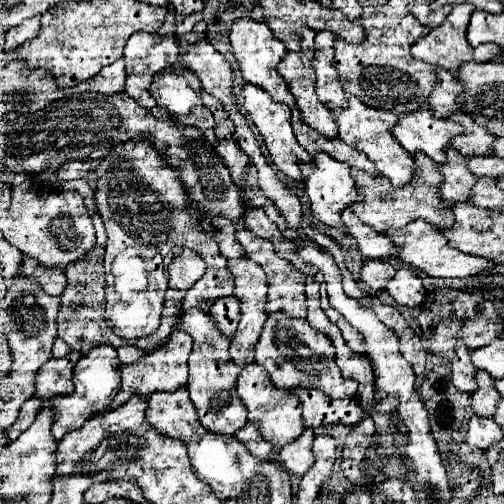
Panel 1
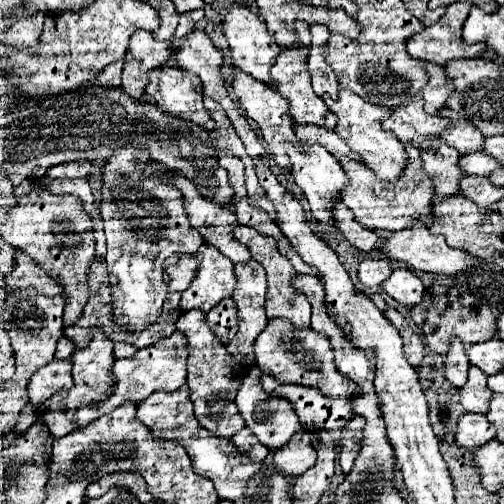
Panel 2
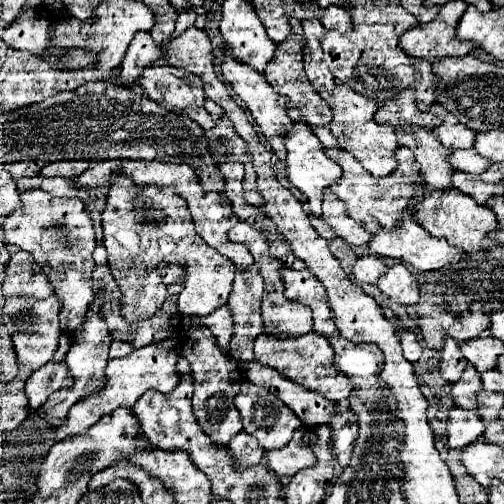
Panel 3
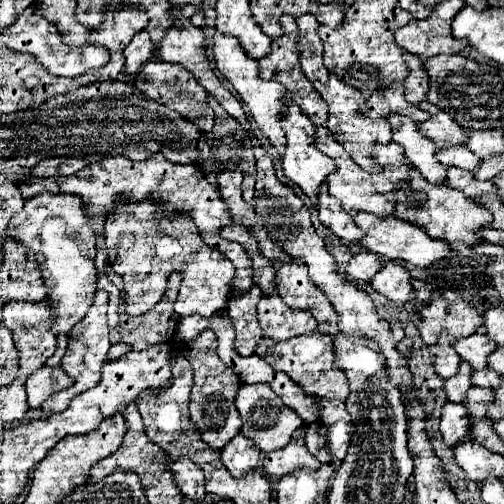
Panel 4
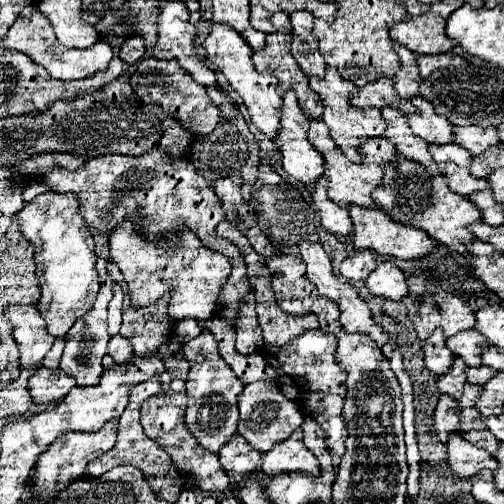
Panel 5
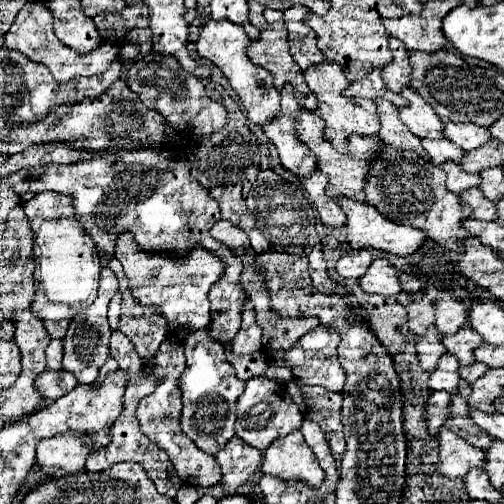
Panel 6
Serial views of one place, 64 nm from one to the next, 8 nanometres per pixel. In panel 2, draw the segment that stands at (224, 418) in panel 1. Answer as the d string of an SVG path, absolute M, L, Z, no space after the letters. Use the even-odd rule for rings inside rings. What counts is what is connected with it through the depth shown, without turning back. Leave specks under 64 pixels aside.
M190 310L180 316L176 328L188 338L188 388L190 400L194 404L194 414L198 422L214 436L232 438L244 428L244 418L240 416L234 398L244 378L244 368L228 356L226 346L212 334L204 322L204 312Z

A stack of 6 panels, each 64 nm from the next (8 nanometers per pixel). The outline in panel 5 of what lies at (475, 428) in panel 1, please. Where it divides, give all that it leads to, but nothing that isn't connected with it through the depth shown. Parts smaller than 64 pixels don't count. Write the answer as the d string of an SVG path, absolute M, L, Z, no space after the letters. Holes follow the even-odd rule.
M440 394L436 410L434 410L434 430L438 434L440 442L448 440L450 432L458 430L458 400L452 396Z

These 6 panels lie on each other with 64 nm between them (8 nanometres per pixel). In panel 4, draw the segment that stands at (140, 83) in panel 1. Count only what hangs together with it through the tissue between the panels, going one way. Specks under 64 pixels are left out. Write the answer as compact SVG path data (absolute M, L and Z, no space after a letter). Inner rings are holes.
M138 32L130 44L124 48L124 58L126 58L126 64L124 64L124 70L130 74L130 72L136 72L144 62L150 60L150 56L154 54L154 44L150 42L150 36L146 32Z

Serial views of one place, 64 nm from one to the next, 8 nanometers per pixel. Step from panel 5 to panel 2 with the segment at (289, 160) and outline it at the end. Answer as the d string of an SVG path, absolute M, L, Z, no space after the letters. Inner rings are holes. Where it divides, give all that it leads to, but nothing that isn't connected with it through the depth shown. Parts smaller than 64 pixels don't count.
M312 144L308 146L308 150L298 150L296 146L292 146L288 150L290 162L292 162L292 178L296 182L296 186L304 192L308 204L310 204L310 212L314 216L314 220L318 222L330 222L332 224L332 216L330 216L330 208L332 208L332 198L338 198L340 190L348 184L348 178L340 166L340 162L326 152L320 144Z

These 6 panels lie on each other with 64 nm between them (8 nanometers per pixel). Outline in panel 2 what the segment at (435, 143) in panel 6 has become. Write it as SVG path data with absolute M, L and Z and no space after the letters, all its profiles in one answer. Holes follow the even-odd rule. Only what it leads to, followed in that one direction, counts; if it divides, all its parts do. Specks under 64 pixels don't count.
M468 152L468 154L462 154L460 156L460 168L466 172L466 174L478 174L478 176L488 176L494 168L498 168L500 164L484 154L484 152Z

